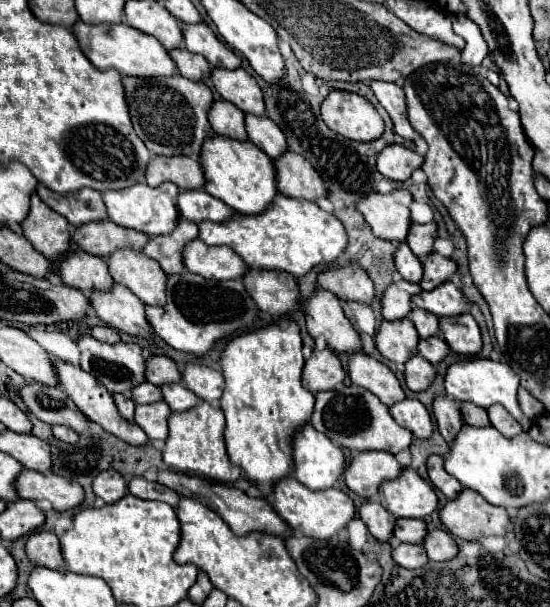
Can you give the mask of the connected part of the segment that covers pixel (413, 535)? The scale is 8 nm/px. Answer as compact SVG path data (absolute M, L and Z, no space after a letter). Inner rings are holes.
M398 519L394 529L396 543L422 543L428 527L422 519Z

